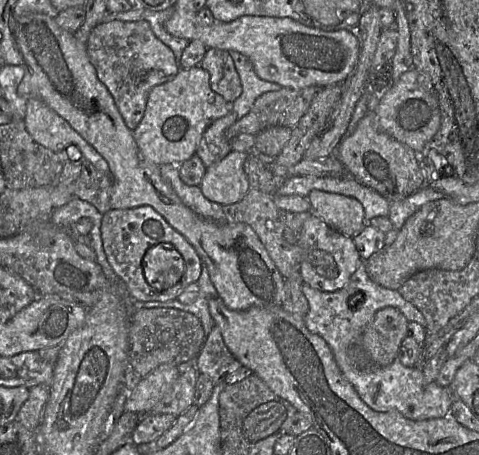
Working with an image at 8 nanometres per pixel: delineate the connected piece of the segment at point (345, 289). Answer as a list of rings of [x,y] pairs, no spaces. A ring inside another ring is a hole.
[[[362,261],[349,281],[334,292],[323,292],[303,284],[302,293],[308,302],[304,316],[306,328],[323,338],[330,347],[334,359],[347,381],[354,387],[359,397],[377,412],[396,410],[405,418],[421,421],[450,415],[455,396],[452,388],[437,383],[427,384],[422,371],[416,366],[406,367],[397,357],[390,365],[381,367],[371,363],[359,345],[359,339],[375,313],[385,307],[398,309],[408,320],[425,328],[423,314],[406,301],[398,290],[391,290],[373,282],[366,272],[366,262]]]

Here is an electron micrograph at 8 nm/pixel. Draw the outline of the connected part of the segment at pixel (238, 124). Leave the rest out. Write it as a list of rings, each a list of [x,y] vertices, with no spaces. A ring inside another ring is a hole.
[[[317,86],[300,89],[281,87],[259,96],[250,111],[237,119],[225,132],[230,141],[240,134],[256,135],[273,126],[293,128],[308,110],[320,90]]]

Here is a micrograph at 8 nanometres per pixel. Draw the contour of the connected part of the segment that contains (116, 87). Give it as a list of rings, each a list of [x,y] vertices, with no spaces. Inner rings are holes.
[[[114,20],[97,24],[87,39],[87,53],[97,78],[105,85],[126,124],[133,131],[143,118],[150,90],[173,79],[179,63],[172,50],[158,40],[145,20]]]

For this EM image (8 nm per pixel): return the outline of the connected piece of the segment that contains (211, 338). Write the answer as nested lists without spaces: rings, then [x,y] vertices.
[[[217,325],[211,329],[194,361],[195,368],[207,375],[216,385],[223,382],[227,374],[242,367],[226,347]]]

